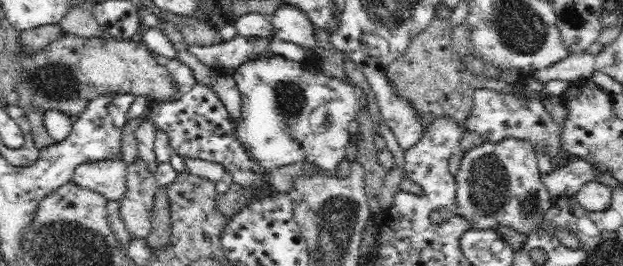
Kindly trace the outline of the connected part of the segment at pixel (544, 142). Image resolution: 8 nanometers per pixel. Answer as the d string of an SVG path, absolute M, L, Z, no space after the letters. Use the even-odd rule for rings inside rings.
M478 88L474 90L473 108L464 129L481 134L485 141L490 142L499 142L506 138L527 141L537 153L546 149L550 159L556 158L562 149L561 127L546 113L539 96L505 94L501 91Z

